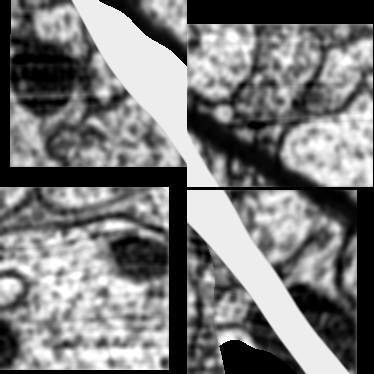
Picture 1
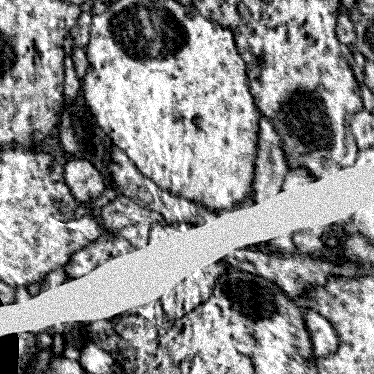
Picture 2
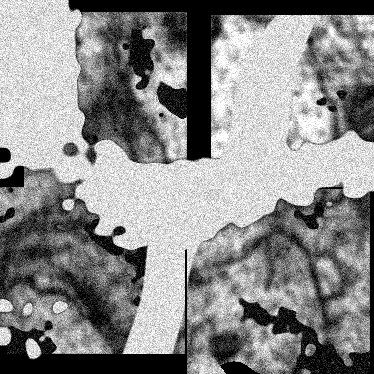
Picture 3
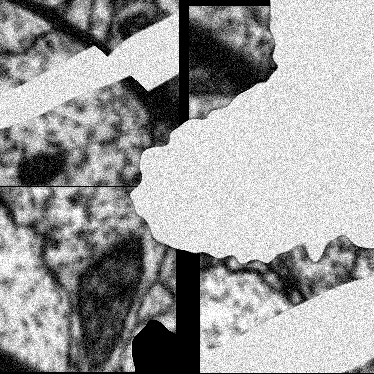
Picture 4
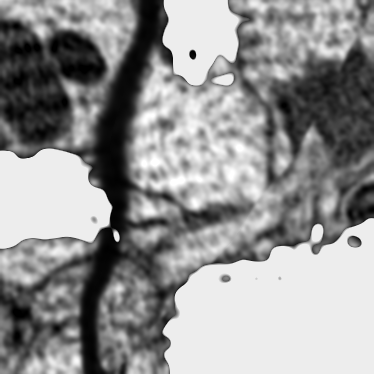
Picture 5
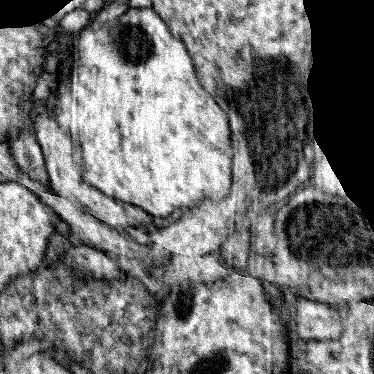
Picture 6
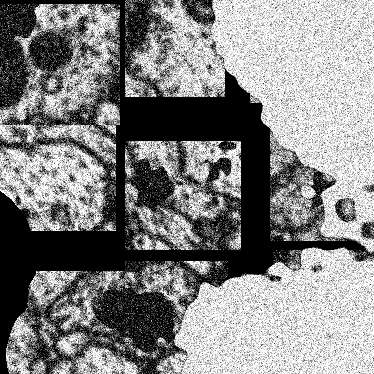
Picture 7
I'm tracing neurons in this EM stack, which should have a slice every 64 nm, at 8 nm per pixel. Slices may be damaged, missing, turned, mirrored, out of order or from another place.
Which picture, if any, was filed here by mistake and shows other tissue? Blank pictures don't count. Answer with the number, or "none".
1

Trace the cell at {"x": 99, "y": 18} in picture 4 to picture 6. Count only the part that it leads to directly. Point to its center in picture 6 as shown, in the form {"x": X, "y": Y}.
{"x": 263, "y": 228}

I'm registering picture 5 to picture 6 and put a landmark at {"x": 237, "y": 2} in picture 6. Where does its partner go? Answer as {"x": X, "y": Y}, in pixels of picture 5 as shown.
{"x": 296, "y": 0}

